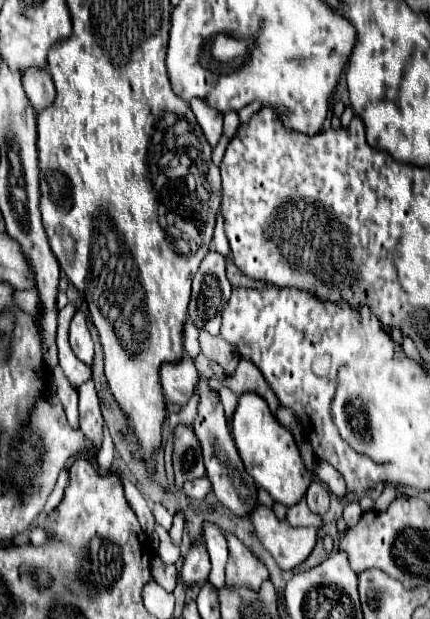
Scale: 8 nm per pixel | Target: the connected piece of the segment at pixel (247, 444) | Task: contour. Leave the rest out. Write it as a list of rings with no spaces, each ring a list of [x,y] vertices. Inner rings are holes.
[[[245,392],[239,396],[239,404],[233,414],[233,440],[247,472],[259,488],[265,488],[273,496],[275,502],[293,506],[305,496],[313,476],[301,460],[297,442],[293,434],[275,420],[267,402],[255,392]]]

